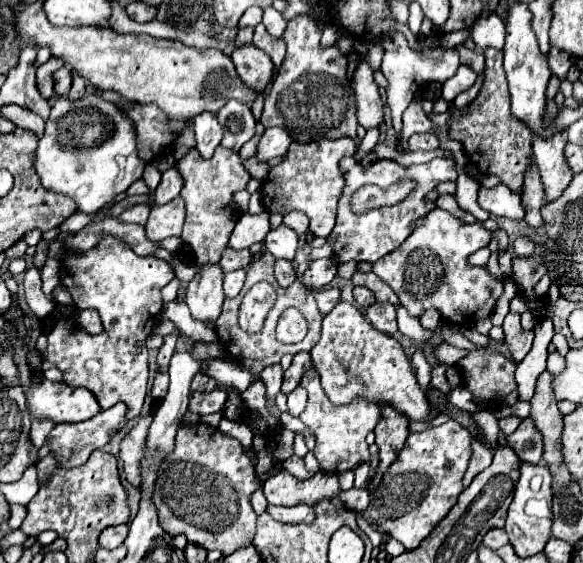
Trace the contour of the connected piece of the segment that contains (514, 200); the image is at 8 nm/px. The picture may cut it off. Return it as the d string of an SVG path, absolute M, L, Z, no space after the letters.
M497 184L495 188L479 188L479 206L493 216L507 216L513 220L521 220L525 216L521 206L521 196L511 192L505 184Z

